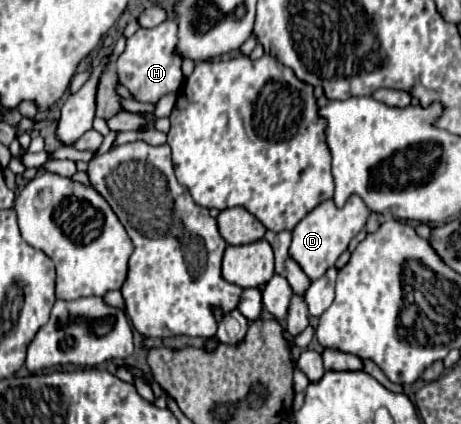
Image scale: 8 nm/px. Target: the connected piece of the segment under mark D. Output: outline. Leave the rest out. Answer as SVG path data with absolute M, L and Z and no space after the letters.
M350 196L344 208L336 208L334 200L324 200L312 212L308 212L292 230L290 256L300 264L310 280L316 280L336 264L338 256L348 248L348 242L364 228L366 220L366 204L360 196Z

